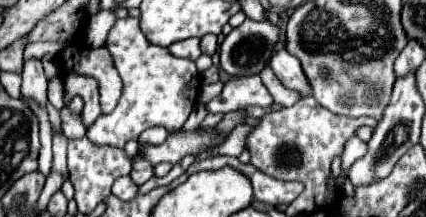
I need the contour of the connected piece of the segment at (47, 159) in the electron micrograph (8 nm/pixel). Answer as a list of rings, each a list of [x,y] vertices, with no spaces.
[[[31,100],[27,102],[27,106],[39,116],[39,126],[41,126],[41,156],[39,156],[39,170],[49,176],[51,174],[51,166],[53,166],[53,154],[51,154],[51,122],[47,116],[47,110],[31,104]]]

